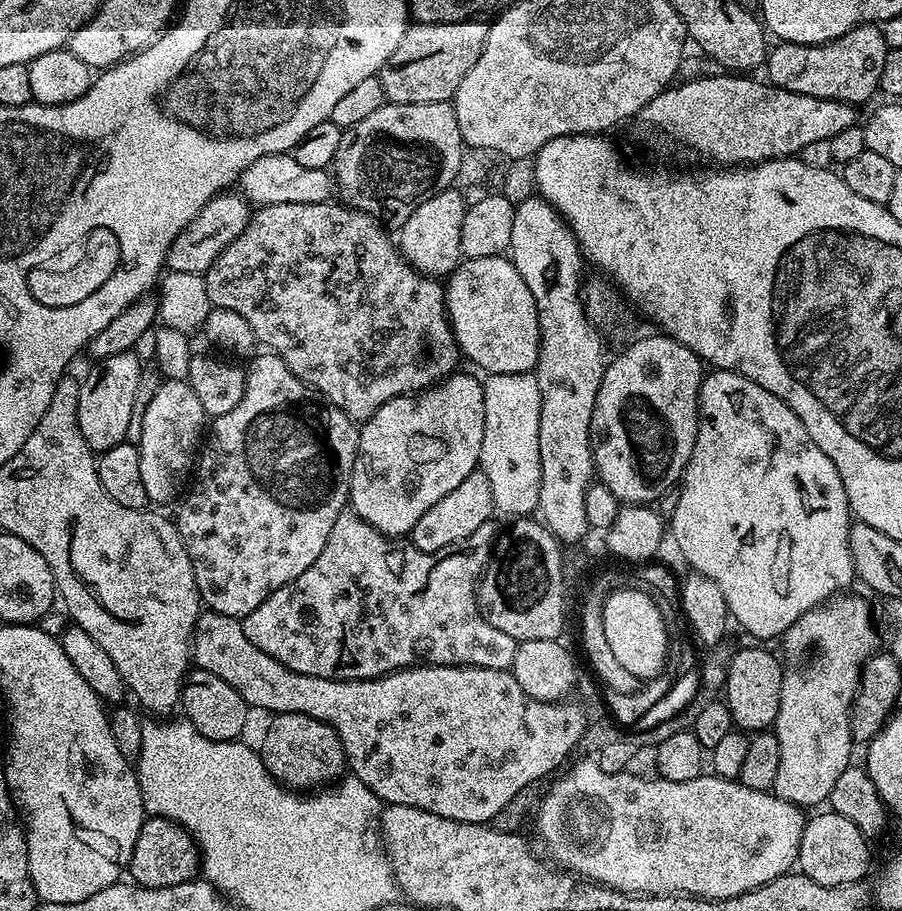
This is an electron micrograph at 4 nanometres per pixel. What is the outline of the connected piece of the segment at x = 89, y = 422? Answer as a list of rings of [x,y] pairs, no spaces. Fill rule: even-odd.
[[[135,351],[114,354],[99,365],[100,373],[97,376],[83,377],[80,380],[78,426],[93,453],[105,452],[126,441],[127,428],[130,426],[133,413],[134,396],[142,377],[140,360],[136,355]]]

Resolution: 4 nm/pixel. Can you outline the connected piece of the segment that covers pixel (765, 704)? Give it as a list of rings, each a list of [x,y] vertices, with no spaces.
[[[737,647],[734,658],[729,664],[728,677],[722,691],[732,715],[733,725],[748,734],[762,732],[775,725],[784,681],[785,665],[782,663],[781,657],[767,652],[764,649],[767,647],[756,647],[760,648]]]

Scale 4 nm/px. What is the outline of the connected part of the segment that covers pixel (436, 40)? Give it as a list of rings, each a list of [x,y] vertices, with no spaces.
[[[480,18],[459,20],[453,24],[409,23],[398,50],[390,54],[378,73],[389,104],[443,104],[456,95],[458,85],[478,62],[482,46],[486,46],[488,24]]]

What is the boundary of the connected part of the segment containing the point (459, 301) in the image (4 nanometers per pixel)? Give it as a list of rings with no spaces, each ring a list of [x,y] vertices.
[[[505,255],[461,261],[445,285],[445,311],[451,322],[456,345],[465,361],[473,360],[478,367],[485,368],[485,373],[494,376],[532,372],[535,369],[540,357],[536,304],[524,279]]]

